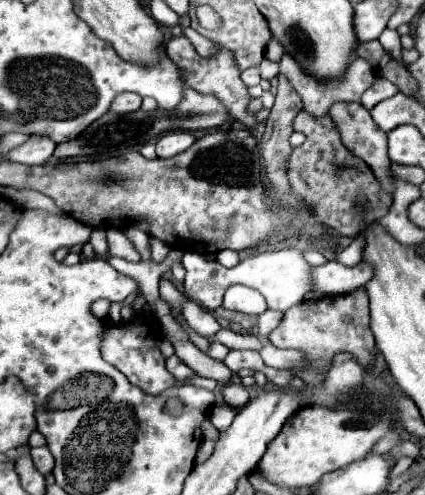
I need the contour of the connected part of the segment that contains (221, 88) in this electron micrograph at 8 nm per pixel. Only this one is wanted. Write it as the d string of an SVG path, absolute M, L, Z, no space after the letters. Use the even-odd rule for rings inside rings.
M184 36L171 38L167 44L165 44L165 50L169 54L169 58L185 72L185 84L201 94L213 94L217 96L225 108L229 110L229 114L233 118L237 118L241 124L245 124L247 128L253 128L257 124L257 116L255 114L249 114L247 112L247 104L249 104L249 94L247 94L247 86L243 84L243 80L239 78L239 70L237 66L233 64L233 56L229 50L221 48L217 54L209 56L209 58L203 58L199 56L193 46L190 44L190 41ZM190 45L190 46L189 46Z

